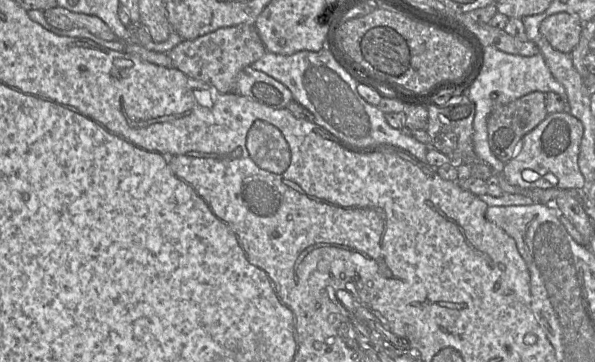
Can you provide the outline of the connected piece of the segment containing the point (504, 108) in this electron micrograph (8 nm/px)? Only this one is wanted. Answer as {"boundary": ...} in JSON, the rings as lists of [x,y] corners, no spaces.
{"boundary":[[[539,91],[495,105],[487,118],[488,143],[492,153],[507,163],[515,155],[522,138],[547,115],[545,93]]]}

